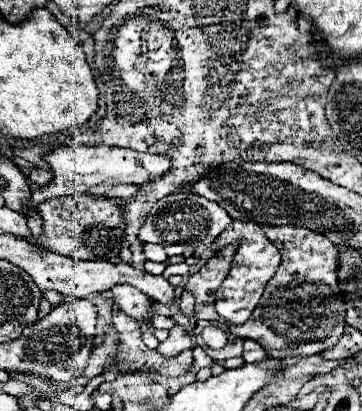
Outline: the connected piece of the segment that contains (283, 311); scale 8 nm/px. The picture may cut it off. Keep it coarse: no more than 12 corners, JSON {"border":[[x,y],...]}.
{"border":[[270,226],[282,254],[242,326],[268,356],[320,354],[342,336],[338,248]]}

